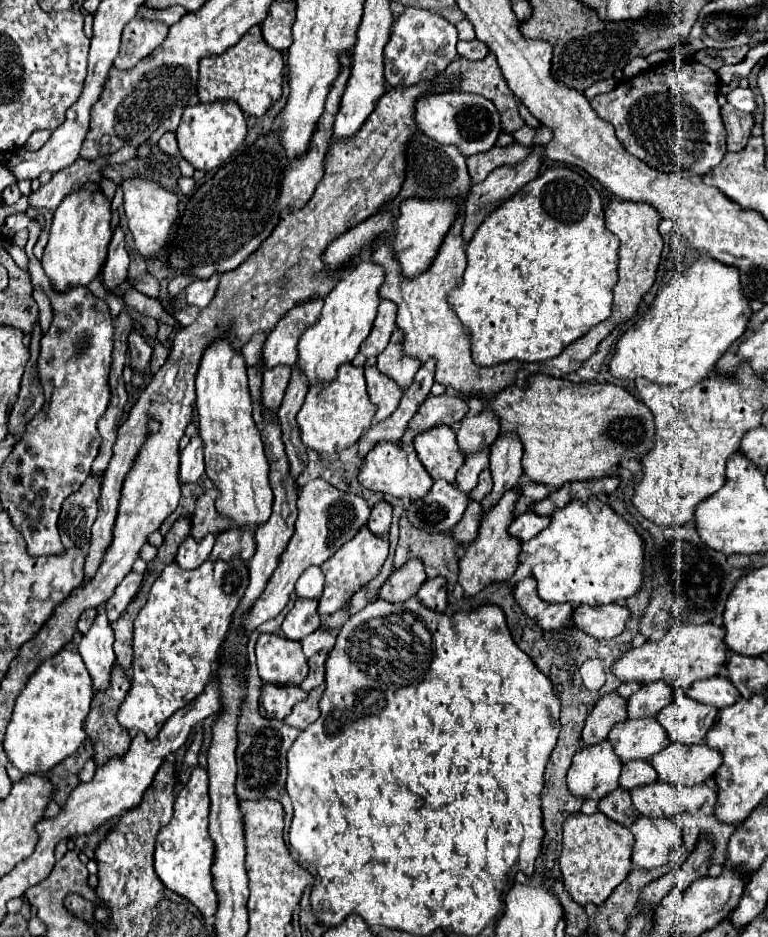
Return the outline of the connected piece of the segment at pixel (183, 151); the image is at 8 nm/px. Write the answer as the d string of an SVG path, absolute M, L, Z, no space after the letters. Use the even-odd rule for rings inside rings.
M214 101L214 103L198 103L194 107L186 107L176 129L176 139L180 147L180 155L194 167L202 171L210 171L221 167L228 161L234 151L242 145L246 137L246 117L236 101Z

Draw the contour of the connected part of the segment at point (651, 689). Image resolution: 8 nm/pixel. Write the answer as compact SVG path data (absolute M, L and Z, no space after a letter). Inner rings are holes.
M662 681L654 685L644 685L628 697L628 719L656 717L670 701L672 689L668 689L668 685L662 685Z

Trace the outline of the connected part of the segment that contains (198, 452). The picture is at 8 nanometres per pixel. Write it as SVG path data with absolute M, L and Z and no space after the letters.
M196 435L190 439L188 447L180 455L178 479L180 483L196 483L202 473L204 473L204 453L202 453L202 441L198 441Z

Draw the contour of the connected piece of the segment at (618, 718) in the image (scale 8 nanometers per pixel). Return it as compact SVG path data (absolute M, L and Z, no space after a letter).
M616 693L600 697L590 715L586 717L582 743L586 747L602 743L608 737L610 729L622 721L626 721L626 699L618 697Z

